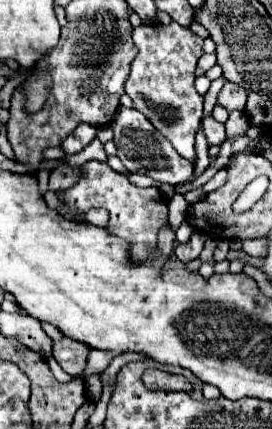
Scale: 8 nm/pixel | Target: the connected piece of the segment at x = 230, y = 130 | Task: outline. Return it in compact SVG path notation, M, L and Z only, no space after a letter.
M230 112L228 122L226 122L226 136L228 136L228 140L232 140L238 134L246 134L248 126L250 124L248 124L248 118L246 118L244 112Z

